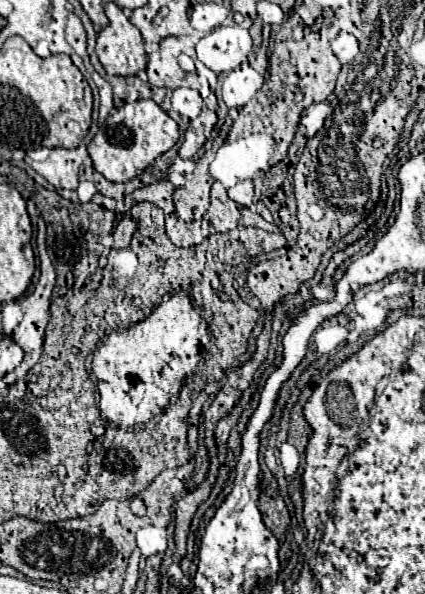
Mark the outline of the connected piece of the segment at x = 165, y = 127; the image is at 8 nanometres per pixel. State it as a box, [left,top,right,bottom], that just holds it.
[88,99,178,183]

